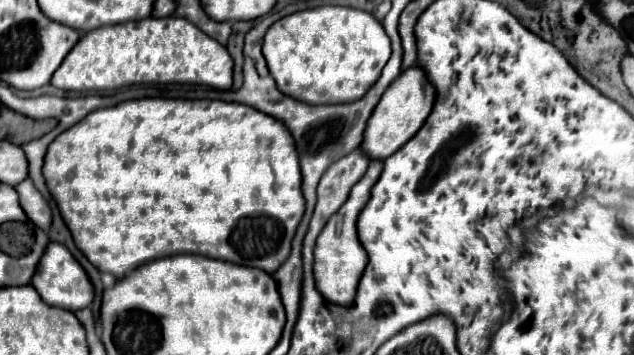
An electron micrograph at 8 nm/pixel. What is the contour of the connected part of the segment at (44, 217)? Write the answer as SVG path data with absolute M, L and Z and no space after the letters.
M24 180L16 186L16 192L20 194L20 206L24 206L24 212L28 212L28 220L32 220L40 230L48 230L52 216L50 206L42 198L42 194L34 188L32 180Z

